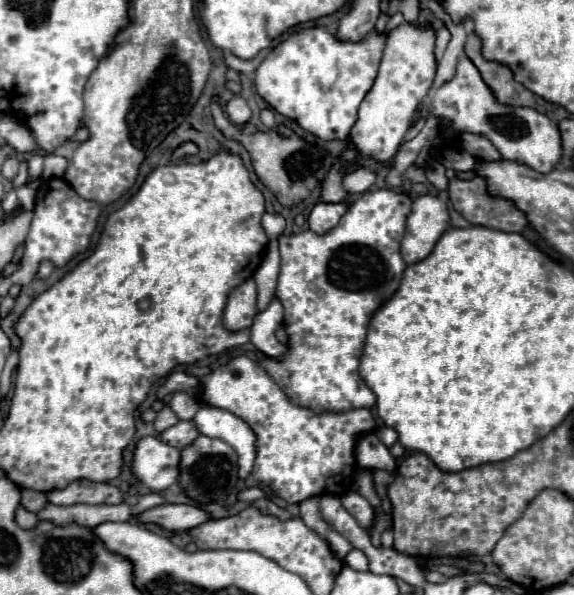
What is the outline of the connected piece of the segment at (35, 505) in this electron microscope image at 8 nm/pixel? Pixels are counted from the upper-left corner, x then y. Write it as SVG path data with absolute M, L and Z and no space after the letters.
M22 489L22 505L32 511L38 513L46 503L46 495L42 491L34 491L34 489Z

